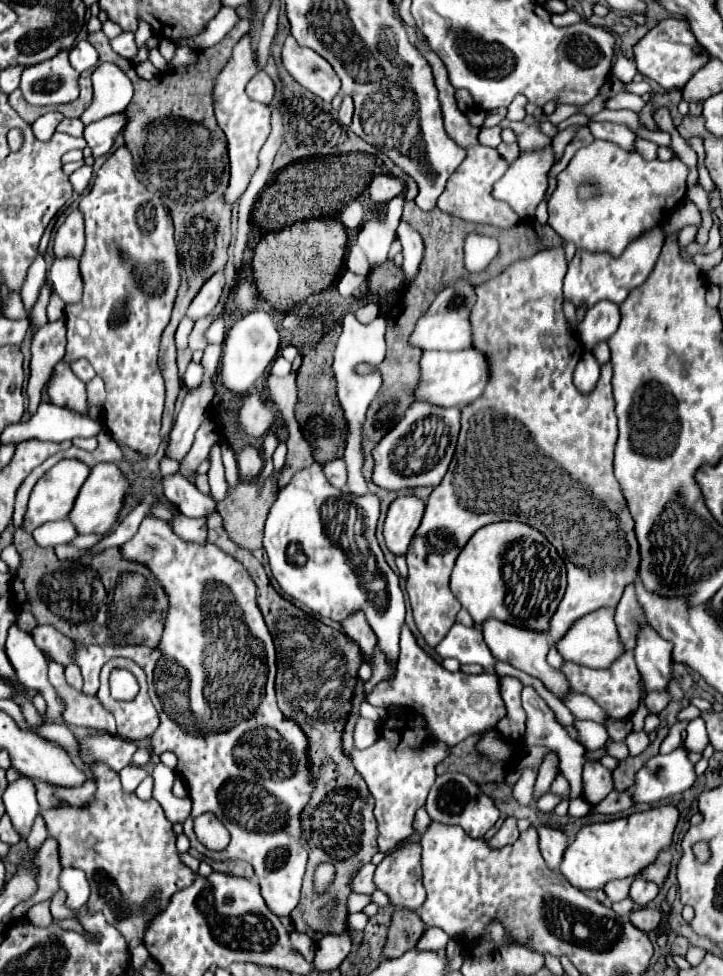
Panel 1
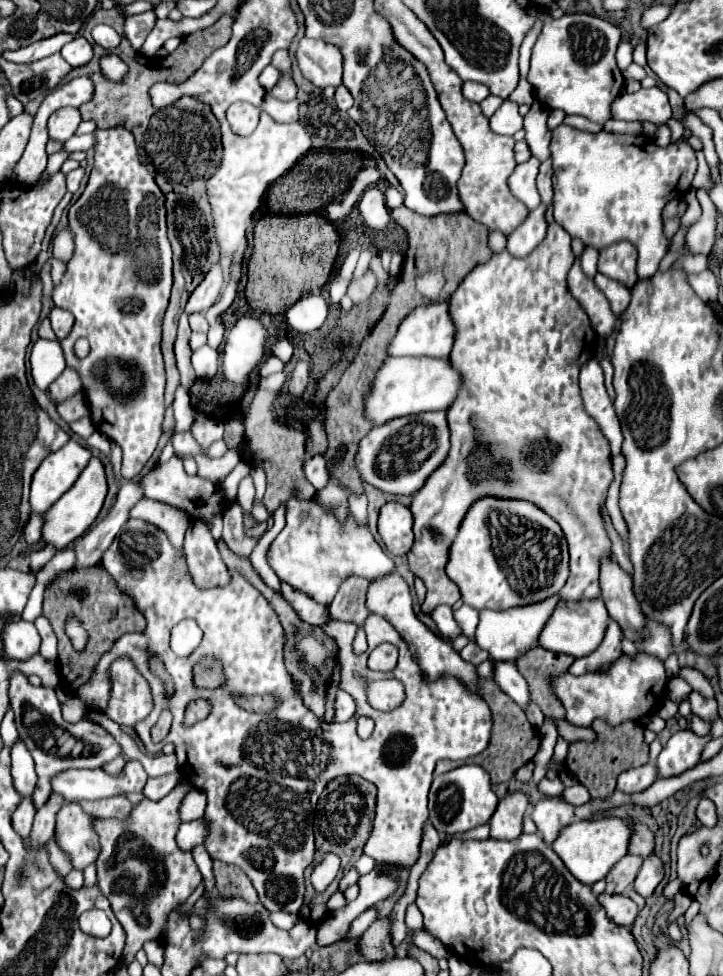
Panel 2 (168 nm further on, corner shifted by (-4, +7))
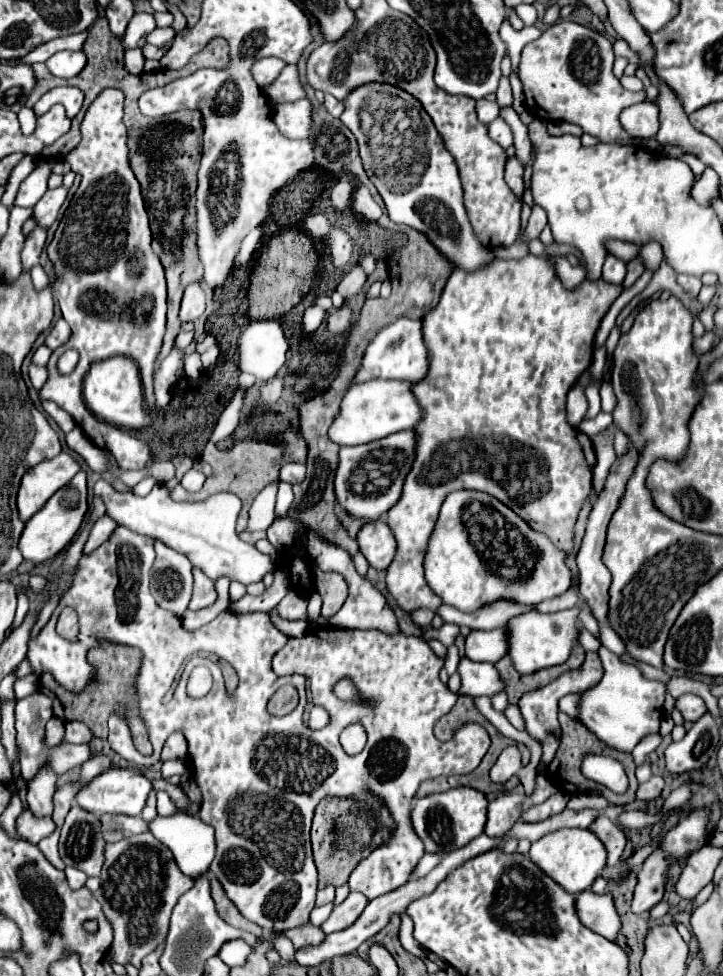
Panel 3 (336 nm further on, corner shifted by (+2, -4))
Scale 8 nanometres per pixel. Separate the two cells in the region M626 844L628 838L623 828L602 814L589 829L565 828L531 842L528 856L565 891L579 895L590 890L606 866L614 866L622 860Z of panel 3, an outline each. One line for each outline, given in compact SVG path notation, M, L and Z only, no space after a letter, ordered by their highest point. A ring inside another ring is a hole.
M602 814L590 825L590 831L606 846L607 866L614 866L623 858L628 838L622 827L616 825Z
M565 828L531 842L528 856L558 885L571 895L590 890L596 877L607 866L606 846L589 829Z

